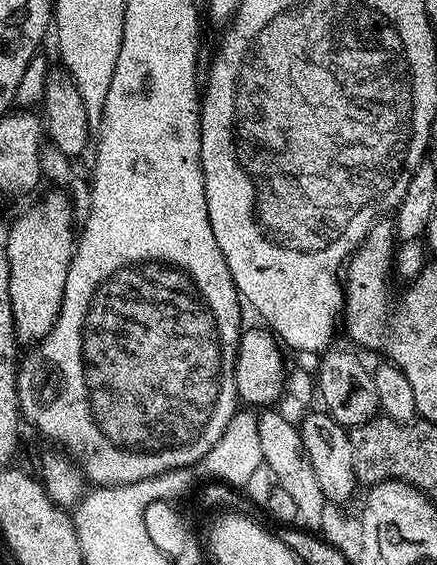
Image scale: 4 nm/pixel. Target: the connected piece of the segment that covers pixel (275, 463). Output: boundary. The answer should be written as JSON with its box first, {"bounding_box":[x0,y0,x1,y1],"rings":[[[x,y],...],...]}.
{"bounding_box":[257,409,328,529],"rings":[[[277,409],[260,410],[258,417],[257,433],[261,436],[261,453],[266,470],[269,469],[275,474],[274,482],[278,487],[293,496],[302,526],[307,529],[322,528],[323,510],[327,507],[328,501],[321,493],[321,485],[317,485],[317,477],[313,473],[313,465],[309,465],[309,453],[305,453],[298,426],[285,421],[285,417],[281,417]]]}

